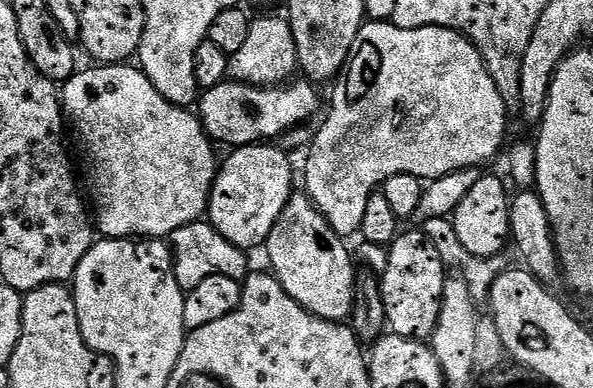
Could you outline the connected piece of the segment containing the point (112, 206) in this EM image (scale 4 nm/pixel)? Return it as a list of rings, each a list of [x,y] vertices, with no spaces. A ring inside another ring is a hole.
[[[94,64],[91,67],[74,73],[61,87],[60,97],[65,117],[69,125],[70,122],[74,125],[74,134],[82,145],[97,233],[103,239],[169,239],[171,234],[199,221],[207,213],[220,165],[220,158],[214,155],[215,143],[206,134],[199,115],[164,100],[137,65]]]

